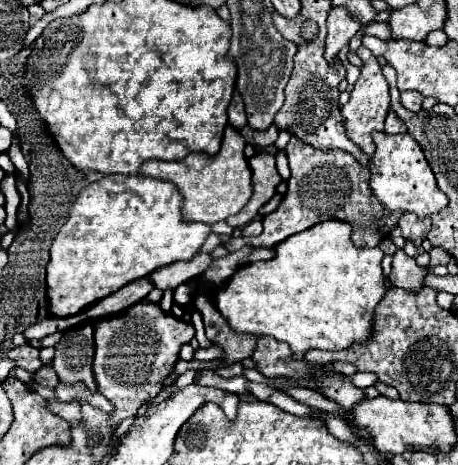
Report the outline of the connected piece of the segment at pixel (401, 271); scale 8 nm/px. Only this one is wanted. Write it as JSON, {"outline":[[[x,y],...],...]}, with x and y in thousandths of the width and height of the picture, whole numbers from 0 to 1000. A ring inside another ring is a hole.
{"outline":[[[867,535],[858,548],[858,570],[854,570],[854,591],[849,591],[849,604],[858,609],[858,617],[876,617],[889,626],[919,622],[924,596],[928,596],[928,587],[906,566],[906,557],[889,553],[880,544],[880,535]]]}

